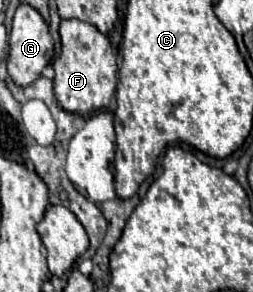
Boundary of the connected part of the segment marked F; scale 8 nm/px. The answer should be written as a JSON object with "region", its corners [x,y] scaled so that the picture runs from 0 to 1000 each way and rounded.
{"region":[[[245,68],[237,82],[237,137],[245,178],[229,205],[213,205],[213,329],[245,377],[285,390],[356,390],[419,377],[443,356],[458,308],[458,240],[466,205],[443,185],[443,158],[411,116],[395,116],[372,89],[316,68]]]}

